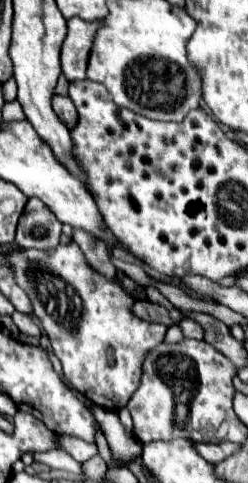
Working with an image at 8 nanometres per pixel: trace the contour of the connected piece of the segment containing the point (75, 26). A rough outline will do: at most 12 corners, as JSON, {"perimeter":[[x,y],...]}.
{"perimeter":[[101,20],[67,22],[61,72],[85,78],[89,46]]}

